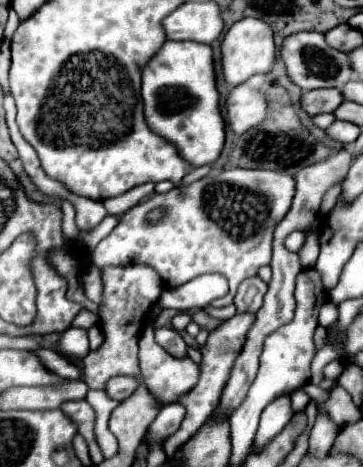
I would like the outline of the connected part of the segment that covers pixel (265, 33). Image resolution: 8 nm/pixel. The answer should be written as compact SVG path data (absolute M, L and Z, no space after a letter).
M245 17L241 21L237 21L225 35L223 45L221 45L221 65L223 65L223 77L225 81L235 87L241 85L243 81L247 81L251 75L257 73L269 73L275 61L275 41L273 41L273 29L255 17Z

